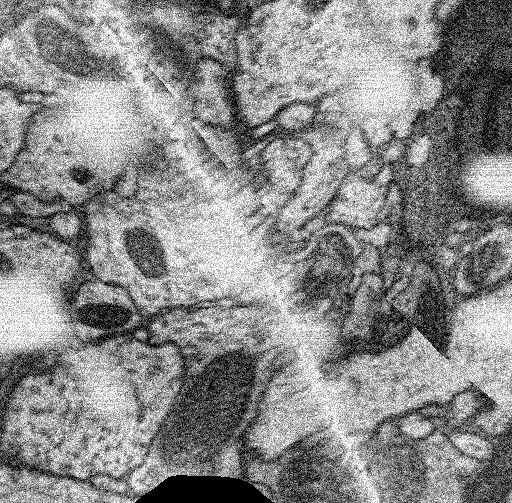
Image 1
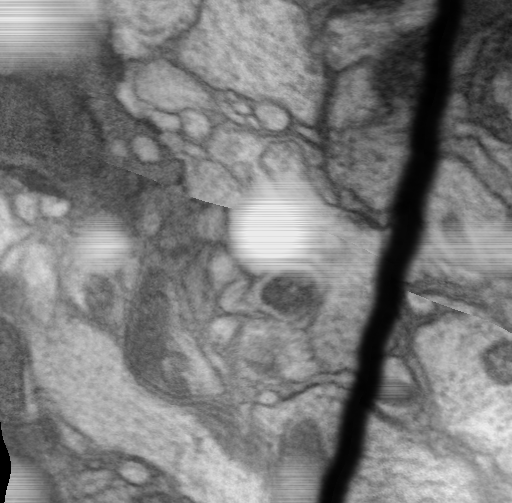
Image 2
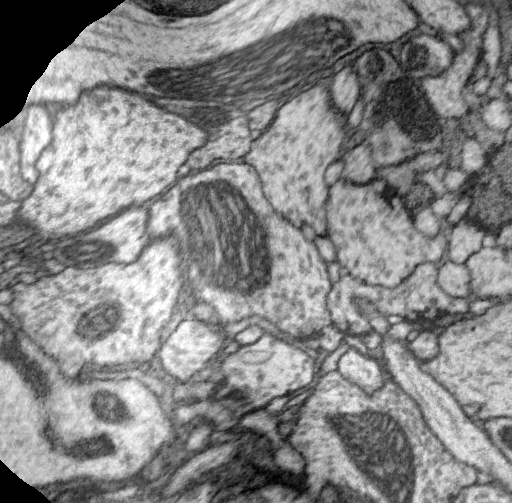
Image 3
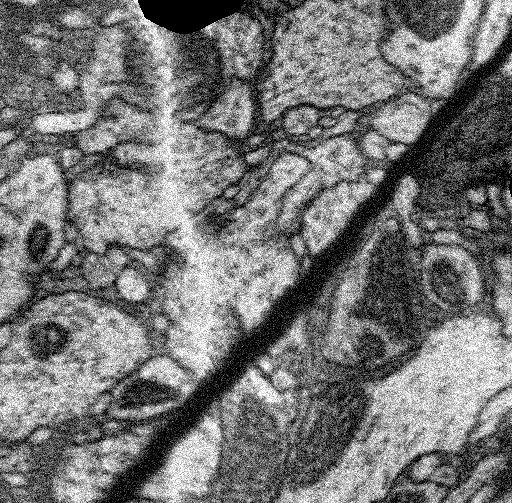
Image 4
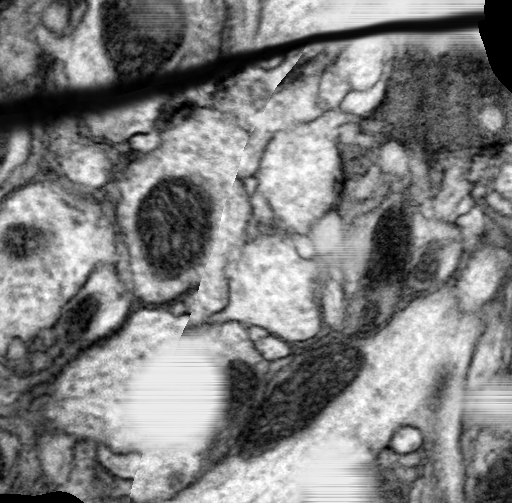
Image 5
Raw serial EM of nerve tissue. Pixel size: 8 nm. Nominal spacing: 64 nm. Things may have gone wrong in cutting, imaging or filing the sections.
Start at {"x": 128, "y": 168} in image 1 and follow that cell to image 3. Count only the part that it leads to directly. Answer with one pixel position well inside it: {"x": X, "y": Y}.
{"x": 249, "y": 334}

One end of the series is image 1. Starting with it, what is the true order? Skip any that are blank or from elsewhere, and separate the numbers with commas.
1, 2, 4, 5, 3

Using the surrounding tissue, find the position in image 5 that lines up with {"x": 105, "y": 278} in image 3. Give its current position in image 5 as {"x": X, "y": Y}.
{"x": 65, "y": 281}

